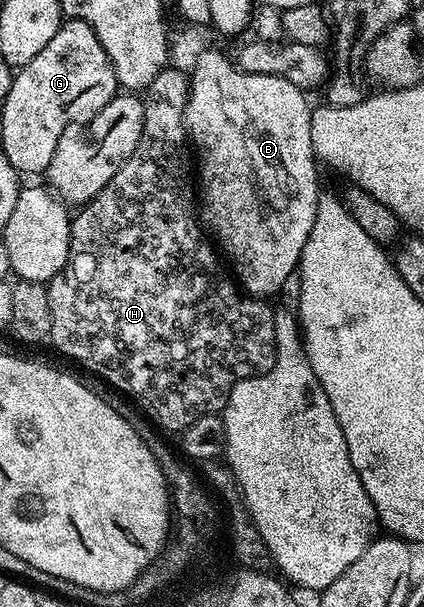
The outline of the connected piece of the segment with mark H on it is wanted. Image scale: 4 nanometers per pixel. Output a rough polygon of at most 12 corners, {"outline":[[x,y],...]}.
{"outline":[[175,66],[72,216],[50,344],[183,433],[276,361],[200,241]]}

